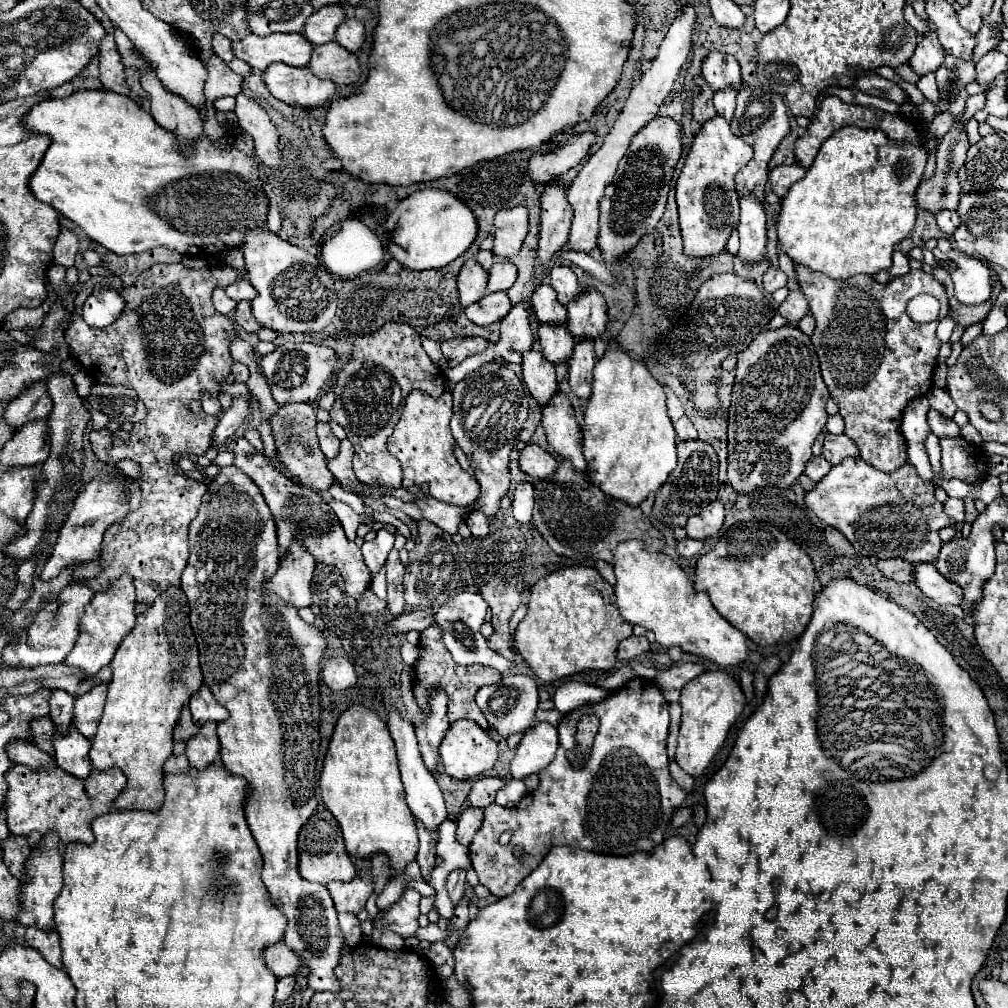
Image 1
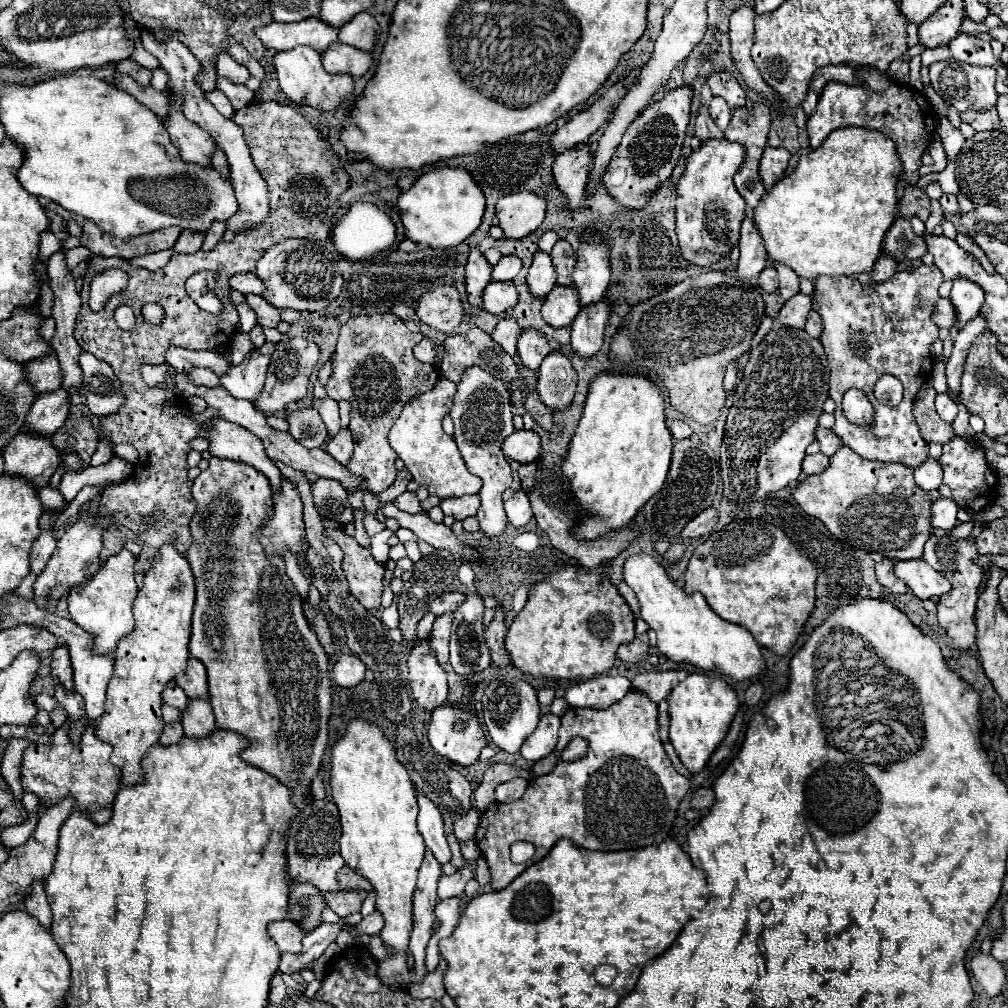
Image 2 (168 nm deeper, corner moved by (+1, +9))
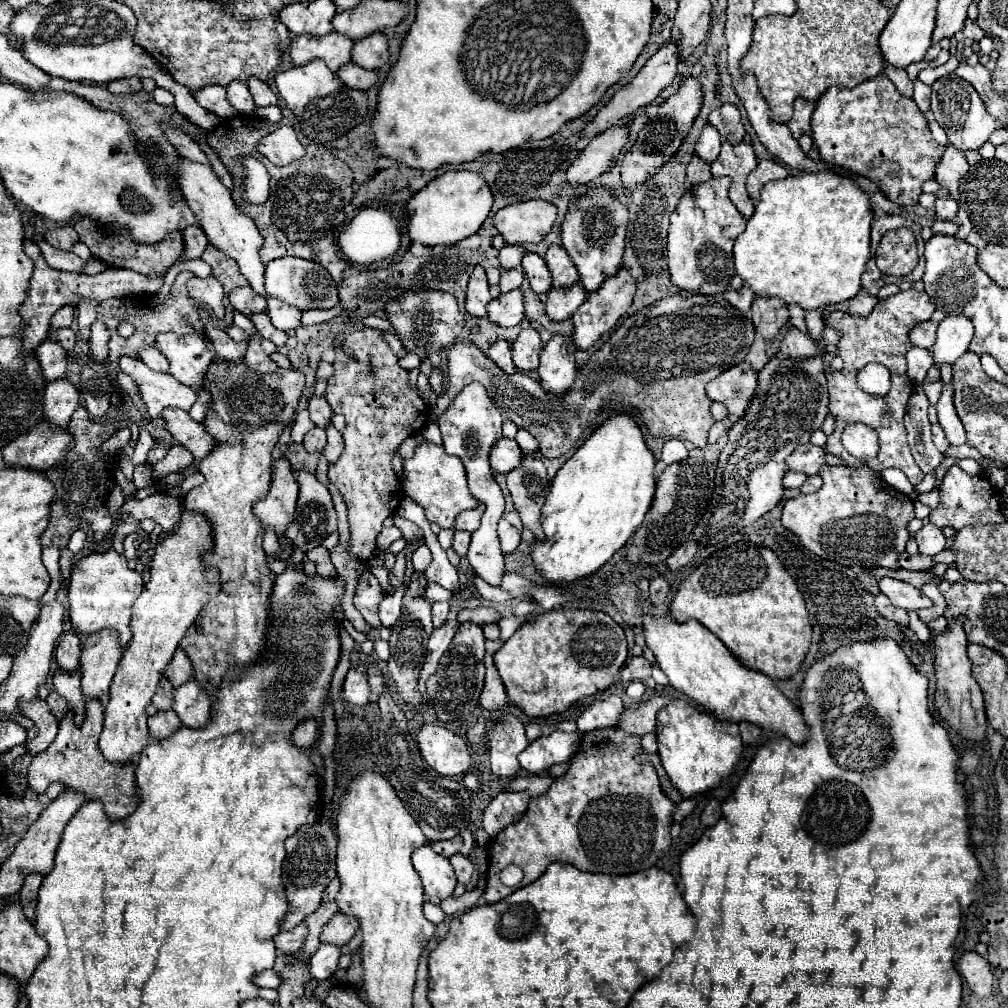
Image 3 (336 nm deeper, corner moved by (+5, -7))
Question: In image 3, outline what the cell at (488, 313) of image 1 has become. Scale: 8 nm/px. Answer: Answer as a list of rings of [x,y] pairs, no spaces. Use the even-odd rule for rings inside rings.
[[[520,290],[500,294],[488,304],[488,318],[498,326],[518,326],[524,316],[524,294]]]

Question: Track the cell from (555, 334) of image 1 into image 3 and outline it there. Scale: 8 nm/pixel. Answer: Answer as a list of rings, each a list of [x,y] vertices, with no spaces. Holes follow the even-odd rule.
[[[580,282],[572,284],[570,288],[552,288],[548,292],[546,312],[552,320],[566,320],[580,304],[584,304],[586,296],[588,294]]]

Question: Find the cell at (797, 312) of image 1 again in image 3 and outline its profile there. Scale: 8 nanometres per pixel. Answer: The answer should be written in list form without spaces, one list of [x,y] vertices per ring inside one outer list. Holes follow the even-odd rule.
[[[790,328],[786,332],[782,346],[780,346],[780,352],[786,358],[814,358],[814,356],[824,354],[824,350],[818,350],[816,342],[808,334],[802,334],[796,328]]]

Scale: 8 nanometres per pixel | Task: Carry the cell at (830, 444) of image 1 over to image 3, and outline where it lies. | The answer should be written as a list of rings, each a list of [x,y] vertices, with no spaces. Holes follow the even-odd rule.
[[[810,442],[798,446],[786,458],[786,472],[802,472],[806,476],[812,476],[818,474],[822,466],[824,466],[824,450]]]

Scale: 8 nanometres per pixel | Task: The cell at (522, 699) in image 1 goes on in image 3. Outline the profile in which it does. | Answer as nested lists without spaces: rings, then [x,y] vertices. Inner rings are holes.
[[[500,712],[500,720],[488,728],[490,766],[498,778],[514,778],[520,764],[518,754],[528,746],[524,724],[510,712]]]

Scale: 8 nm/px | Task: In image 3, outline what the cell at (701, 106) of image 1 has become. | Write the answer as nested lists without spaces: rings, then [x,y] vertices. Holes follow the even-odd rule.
[[[694,156],[692,162],[688,164],[688,170],[686,170],[688,186],[696,186],[696,184],[706,182],[706,180],[710,180],[710,178],[712,178],[712,174],[710,174],[710,164]]]

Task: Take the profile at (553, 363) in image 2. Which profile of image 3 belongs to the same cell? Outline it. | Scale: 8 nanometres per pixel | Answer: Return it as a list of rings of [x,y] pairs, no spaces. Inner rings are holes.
[[[554,334],[542,348],[540,352],[540,382],[544,390],[562,394],[566,392],[574,378],[576,378],[576,360],[574,360],[574,350],[576,344],[572,344],[572,336],[562,336]]]

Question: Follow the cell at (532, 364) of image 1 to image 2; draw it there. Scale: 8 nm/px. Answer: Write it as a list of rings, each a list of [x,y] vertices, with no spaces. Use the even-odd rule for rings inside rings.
[[[524,330],[518,340],[518,356],[530,372],[538,372],[542,360],[550,354],[548,340],[538,330]]]

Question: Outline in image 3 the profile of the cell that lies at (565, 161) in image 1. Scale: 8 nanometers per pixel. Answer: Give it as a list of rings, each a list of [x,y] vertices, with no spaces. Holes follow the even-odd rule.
[[[668,40],[654,56],[648,58],[648,62],[644,64],[644,68],[636,74],[636,78],[634,78],[628,86],[620,88],[620,90],[614,94],[614,98],[598,112],[598,116],[596,116],[590,124],[586,124],[584,136],[600,134],[600,132],[604,132],[606,128],[618,124],[618,120],[622,120],[622,118],[632,118],[638,108],[648,106],[664,88],[668,88],[668,86],[674,82],[674,78],[676,78],[676,74],[678,74],[678,64],[680,64],[680,50],[678,50],[678,46],[676,46],[672,40]]]

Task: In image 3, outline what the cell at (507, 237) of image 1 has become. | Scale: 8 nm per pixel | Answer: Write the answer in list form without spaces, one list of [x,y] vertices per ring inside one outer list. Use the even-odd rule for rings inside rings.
[[[546,200],[518,202],[496,212],[494,226],[508,244],[540,242],[554,226],[556,212]]]

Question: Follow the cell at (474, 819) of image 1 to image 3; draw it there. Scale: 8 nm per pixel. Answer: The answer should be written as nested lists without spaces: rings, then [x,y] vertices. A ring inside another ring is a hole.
[[[454,836],[452,840],[444,840],[444,842],[432,842],[432,850],[450,858],[452,854],[458,854],[460,852],[460,846],[462,846],[462,838],[460,836]]]

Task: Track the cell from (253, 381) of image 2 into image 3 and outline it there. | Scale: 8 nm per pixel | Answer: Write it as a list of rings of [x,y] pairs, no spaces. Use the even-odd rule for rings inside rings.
[[[252,334],[250,336],[250,342],[248,342],[248,352],[246,352],[246,362],[252,370],[256,372],[276,372],[278,366],[276,362],[262,350],[262,344],[260,344],[260,334]]]

